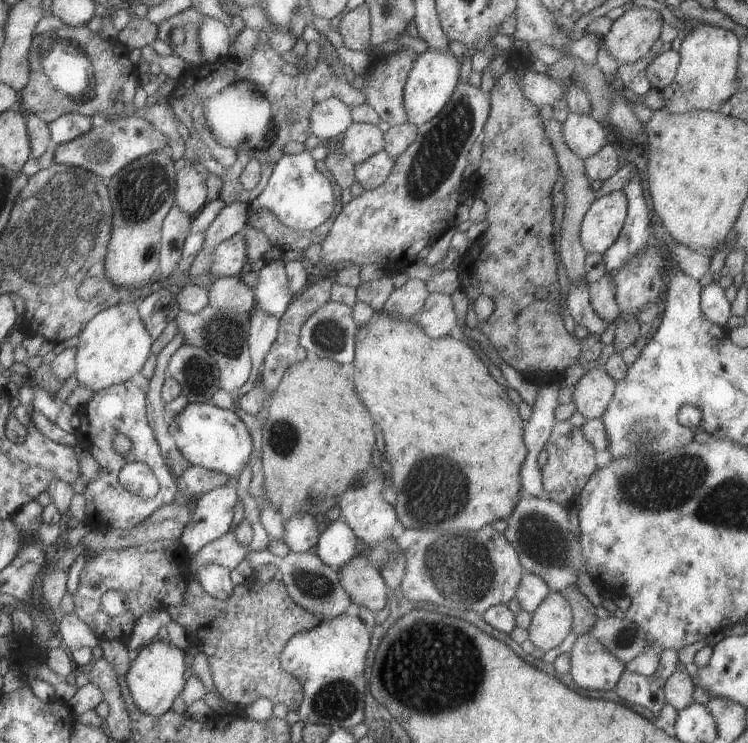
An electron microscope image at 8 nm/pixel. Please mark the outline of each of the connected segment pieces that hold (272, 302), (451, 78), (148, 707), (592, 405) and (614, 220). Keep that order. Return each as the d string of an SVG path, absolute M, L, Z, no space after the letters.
M271 257L271 261L267 261L259 272L259 283L255 289L257 306L281 319L296 298L296 294L292 292L292 280L288 276L286 263Z
M428 49L420 53L418 60L414 62L412 70L408 73L403 90L408 123L414 123L416 126L424 125L445 108L450 98L453 98L454 90L457 90L460 68L461 62L451 51L432 52Z
M159 638L144 647L139 657L132 662L129 672L130 686L136 702L144 712L161 717L174 708L178 696L185 692L189 682L186 654L187 651L176 646L174 642Z
M589 366L573 389L577 411L586 419L601 418L614 396L616 384L602 367Z
M614 191L595 199L584 215L579 237L587 253L603 252L612 246L624 226L628 198L624 191Z

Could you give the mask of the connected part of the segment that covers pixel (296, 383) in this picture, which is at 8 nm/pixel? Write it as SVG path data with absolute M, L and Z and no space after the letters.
M306 359L288 370L280 388L272 394L270 413L262 427L264 476L267 496L281 511L284 520L294 518L300 512L324 518L326 512L341 504L358 478L372 470L378 442L376 422L368 406L360 400L350 378L342 372L342 365L332 359Z

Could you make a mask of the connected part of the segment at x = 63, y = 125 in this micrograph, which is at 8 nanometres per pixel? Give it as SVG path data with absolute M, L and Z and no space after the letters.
M82 113L66 114L51 123L54 143L60 145L82 138L84 134L94 130L96 125L94 116Z

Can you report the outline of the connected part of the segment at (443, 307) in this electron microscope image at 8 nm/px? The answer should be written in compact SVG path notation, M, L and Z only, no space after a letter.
M442 292L429 293L417 322L430 338L442 338L446 334L459 331L458 316L449 294Z

